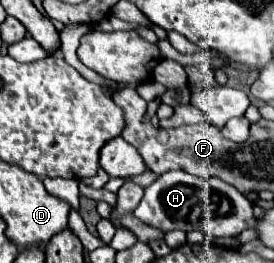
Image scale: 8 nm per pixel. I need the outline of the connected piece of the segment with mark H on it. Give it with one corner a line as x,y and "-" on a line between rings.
184,171
162,173
150,187
146,187
140,205
134,209
134,217
162,233
172,229
182,229
186,233
200,229
212,239
234,237
254,221
252,203
238,189
218,177
202,179

